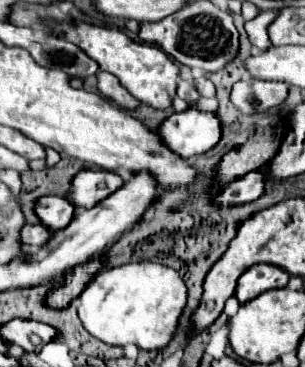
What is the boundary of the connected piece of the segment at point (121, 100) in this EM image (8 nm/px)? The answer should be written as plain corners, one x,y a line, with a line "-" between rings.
98,71
98,89
100,89
100,93
104,95
104,97
108,97
108,99
112,99
116,105
120,105
122,109
126,109
126,111
134,111
134,109
138,109
142,103
136,99
136,97
132,97
130,93
128,93
128,89
124,89
122,85
120,85
120,81
114,77
114,75
110,75
110,73
106,73
106,71

